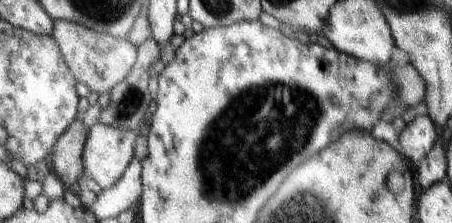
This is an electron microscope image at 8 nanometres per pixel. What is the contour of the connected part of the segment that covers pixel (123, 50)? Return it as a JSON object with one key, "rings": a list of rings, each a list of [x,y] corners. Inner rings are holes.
{"rings":[[[54,21],[54,33],[51,38],[58,44],[62,56],[65,57],[70,71],[74,73],[76,82],[83,83],[90,92],[98,95],[114,90],[121,83],[136,61],[137,48],[127,39],[113,38],[110,34],[91,31],[90,28],[69,23]]]}

